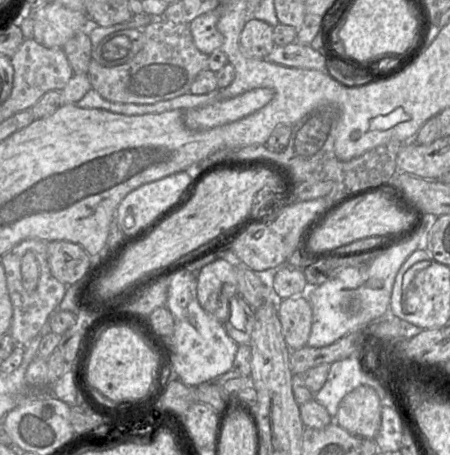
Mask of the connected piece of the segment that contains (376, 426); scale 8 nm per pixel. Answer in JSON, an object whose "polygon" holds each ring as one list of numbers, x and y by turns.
{"polygon":[[359,386,340,402,334,422,349,433,375,439,381,426,382,402,370,386]]}

